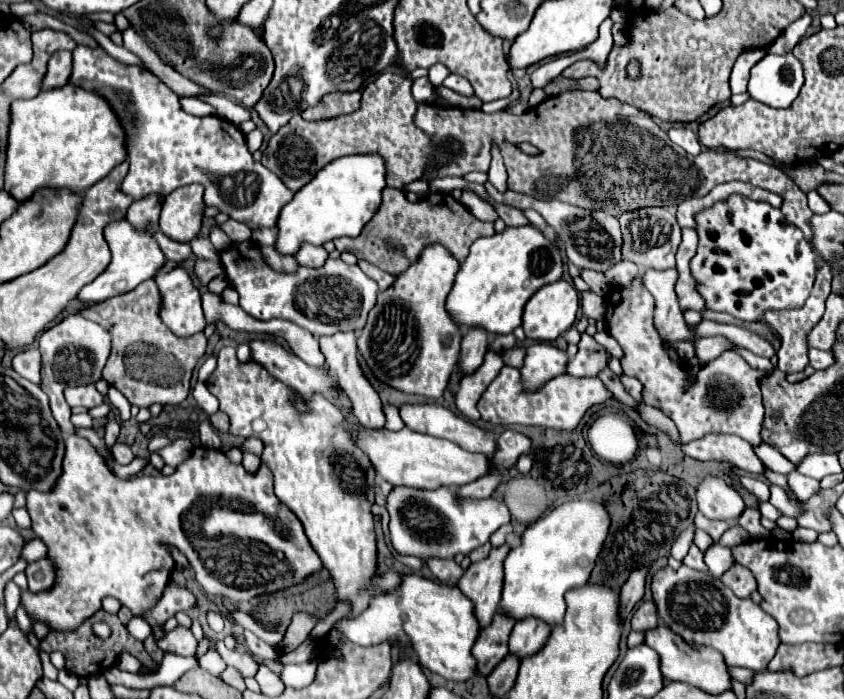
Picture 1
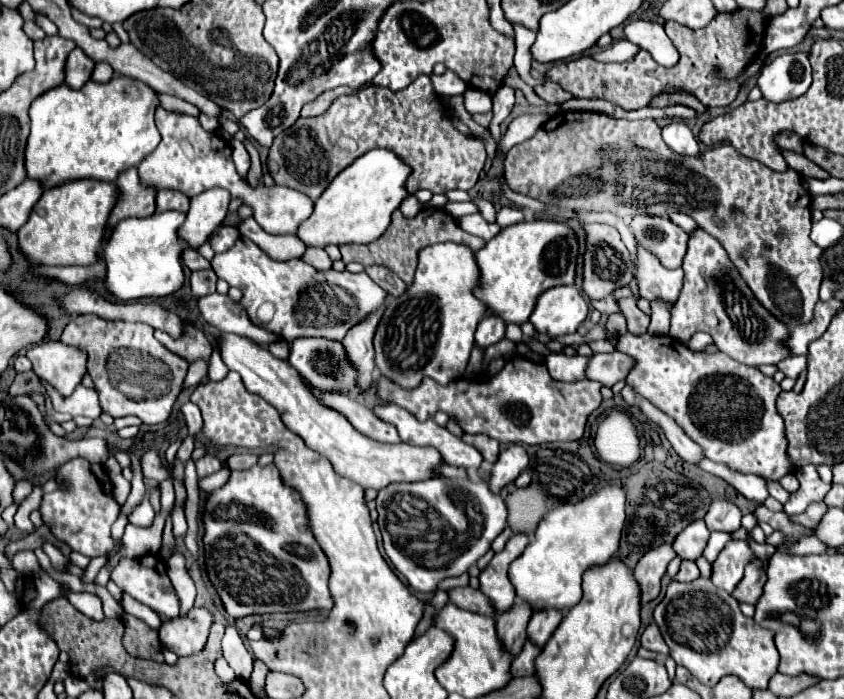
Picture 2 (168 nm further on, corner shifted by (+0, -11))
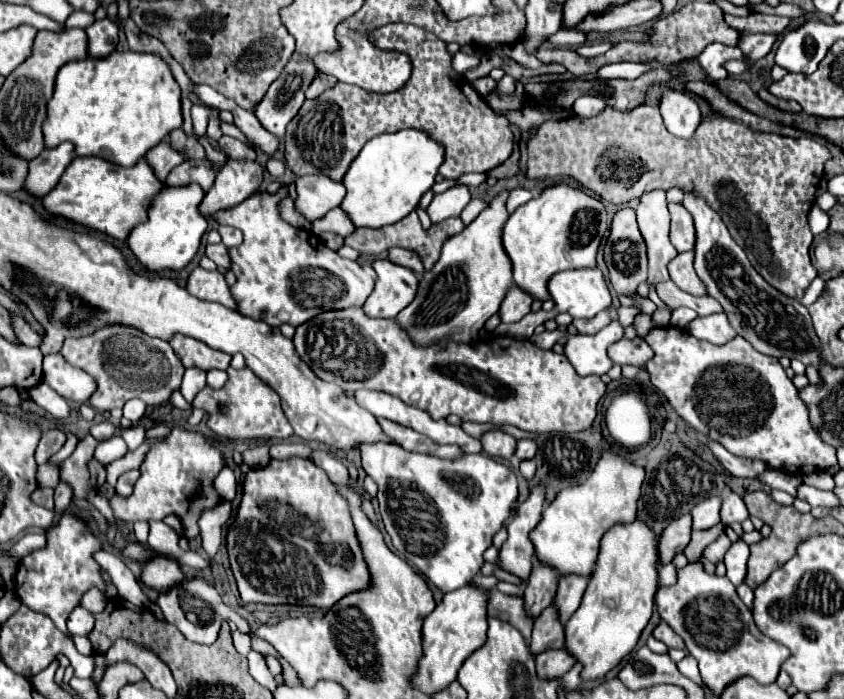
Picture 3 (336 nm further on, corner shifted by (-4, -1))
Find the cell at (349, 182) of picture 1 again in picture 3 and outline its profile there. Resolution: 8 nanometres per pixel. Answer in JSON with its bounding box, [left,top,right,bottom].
[341,129,445,227]

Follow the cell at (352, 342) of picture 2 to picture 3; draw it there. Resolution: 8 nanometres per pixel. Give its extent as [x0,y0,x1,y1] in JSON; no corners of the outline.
[363,259,419,317]

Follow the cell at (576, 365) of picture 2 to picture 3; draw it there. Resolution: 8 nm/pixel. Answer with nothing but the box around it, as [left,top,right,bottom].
[565,311,625,375]

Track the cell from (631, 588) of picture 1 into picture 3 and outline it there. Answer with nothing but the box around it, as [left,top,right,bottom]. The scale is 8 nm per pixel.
[659,513,691,563]

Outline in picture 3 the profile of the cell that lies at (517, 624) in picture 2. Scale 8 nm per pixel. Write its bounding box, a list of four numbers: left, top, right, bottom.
[523,557,559,617]

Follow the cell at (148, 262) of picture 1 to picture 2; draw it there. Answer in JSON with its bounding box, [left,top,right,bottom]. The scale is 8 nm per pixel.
[103,211,185,301]

